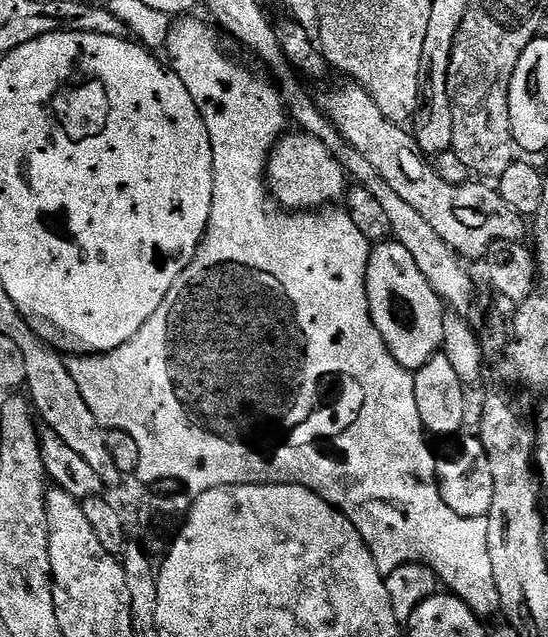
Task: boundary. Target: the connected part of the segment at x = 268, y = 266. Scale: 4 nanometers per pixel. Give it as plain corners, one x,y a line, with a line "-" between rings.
182,16
182,17
179,17
179,18
178,18
178,19
177,19
177,21
175,21
175,22
174,22
174,23
173,23
173,25
171,25
171,28
170,28
170,35
169,35
169,36
168,36
168,38
167,38
167,42
166,42
166,44
165,44
165,47
164,47
164,54
166,54
166,58
167,58
167,59
166,59
166,58
165,58
165,61
166,61
166,62
167,62
167,63
168,63
168,66
169,66
169,62
168,62
168,61
170,61
170,66
171,66
171,68
172,68
172,69
174,69
174,71
172,71
172,74
173,74
173,77
176,77
176,78
178,78
178,79
180,79
180,81
182,81
182,83
183,83
183,84
184,84
184,88
185,88
185,89
186,89
186,91
187,91
187,92
188,92
188,93
190,93
190,95
191,95
191,96
192,96
192,100
193,100
193,101
194,101
194,103
195,103
195,104
196,104
196,108
197,108
197,109
198,109
198,111
199,111
199,112
200,112
200,116
201,116
201,117
202,117
202,119
203,119
203,120
204,120
204,124
205,124
205,125
206,125
206,131
207,131
207,132
208,132
208,136
209,136
209,137
210,137
210,147
211,147
211,148
212,148
212,168
213,168
213,169
214,169
214,176
213,176
213,178
211,178
211,179
210,179
210,183
211,183
211,184
212,184
212,212
211,212
211,213
210,213
210,215
209,215
209,216
208,216
208,224
207,224
207,225
206,225
206,226
205,226
205,227
206,227
206,231
205,231
205,232
204,232
204,236
203,236
203,237
202,237
202,239
201,239
201,240
200,240
200,244
199,244
199,245
198,245
198,247
197,247
197,248
196,248
196,252
195,252
195,253
194,253
194,255
193,255
193,256
191,256
191,257
190,257
190,259
188,259
188,261
187,261
187,263
186,263
186,267
185,267
185,268
184,268
184,272
180,272
180,276
176,276
176,284
172,284
172,288
168,288
168,296
164,296
164,304
160,304
160,308
156,308
156,312
152,312
152,316
148,316
148,324
144,324
144,328
140,328
140,332
136,332
136,336
135,336
135,337
134,337
134,338
133,338
133,339
132,339
132,340
128,340
128,341
127,341
127,342
125,342
125,343
124,343
124,344
120,344
120,348
116,348
116,349
115,349
115,350
110,350
110,351
109,351
109,352
107,352
107,353
106,353
106,354
83,354
83,355
81,355
81,356
70,356
70,357
67,357
67,358
66,358
66,367
67,367
67,368
68,368
68,372
69,372
69,373
70,373
70,375
71,375
71,376
72,376
72,380
76,380
76,388
80,388
80,396
84,396
84,404
88,404
88,408
92,408
92,416
96,416
96,420
97,420
97,421
98,421
98,423
99,423
99,424
101,424
101,425
102,425
102,426
103,426
103,427
104,427
104,428
105,428
105,429
106,429
106,430
123,430
123,431
124,431
124,432
128,432
128,436
132,436
132,440
136,440
136,448
140,448
140,464
139,464
139,465
138,465
138,468
137,468
137,471
136,471
136,478
139,478
139,480
140,480
140,481
142,481
142,482
146,482
146,483
145,483
145,484
153,484
153,483
155,483
155,482
159,482
159,481
160,481
160,480
176,480
176,481
177,481
177,482
179,482
179,483
180,483
180,485
181,485
181,486
184,486
184,487
186,487
186,489
187,489
187,491
189,491
189,493
190,493
190,494
191,494
191,495
194,495
194,496
197,496
197,495
200,495
200,494
203,494
203,493
204,493
204,492
208,492
208,491
209,491
209,490
215,490
215,489
216,489
216,488
220,488
220,487
221,487
221,486
303,486
303,487
304,487
304,488
308,488
308,489
309,489
309,490
311,490
311,491
312,491
312,492
316,492
316,496
320,496
320,497
321,497
321,498
322,498
322,499
324,499
324,501
325,501
325,502
327,502
327,503
328,503
328,504
332,504
332,505
333,505
333,506
337,506
337,508
338,508
338,510
339,510
339,512
341,512
341,513
342,513
342,515
343,515
343,516
344,516
344,517
346,517
346,519
348,519
348,521
349,521
349,522
350,522
350,523
351,523
351,524
353,524
353,526
354,526
354,527
355,527
355,528
356,528
356,532
360,532
360,536
361,536
361,537
362,537
362,539
363,539
363,540
364,540
364,544
365,544
365,545
366,545
366,546
367,546
367,548
369,548
369,549
370,549
370,551
371,551
371,552
372,552
372,560
376,560
376,568
377,568
377,569
378,569
378,570
379,570
379,572
380,572
380,573
381,573
381,574
382,574
382,575
383,575
383,576
385,576
385,575
387,575
387,574
391,574
391,572
393,572
393,570
395,570
395,569
396,569
396,568
400,568
400,567
401,567
401,566
403,566
403,565
404,565
404,564
408,564
408,563
409,563
409,562
422,562
422,563
423,563
423,564
424,564
424,565
426,565
426,566
431,566
431,568
432,568
432,569
433,569
433,570
434,570
434,572
435,572
435,574
437,574
437,575
438,575
438,577
439,577
439,579
440,579
440,582
441,582
441,585
442,585
442,586
443,586
443,587
445,587
445,589
446,589
446,590
447,590
447,591
449,591
449,593
452,593
452,594
455,594
455,595
456,595
456,597
457,597
457,598
459,598
459,599
460,599
460,600
464,600
464,604
468,604
468,608
472,608
472,612
473,612
473,613
474,613
474,614
476,614
476,615
478,615
478,617
479,617
479,618
481,618
481,619
483,619
483,620
486,620
486,619
489,619
489,618
488,618
488,616
489,616
489,614
492,614
492,613
494,613
494,612
495,612
495,614
496,614
496,613
497,613
497,612
498,612
498,611
499,611
499,608
500,608
500,607
499,607
499,605
498,605
498,593
497,593
497,592
496,592
496,579
494,579
494,578
493,578
493,577
492,577
492,563
491,563
491,562
490,562
490,559
489,559
489,557
488,557
488,524
487,524
487,523
486,523
486,520
485,520
485,518
465,518
465,517
464,517
464,516
460,516
460,515
459,515
459,514
455,514
455,513
454,513
454,512
452,512
452,508
448,508
448,504
444,504
444,500
443,500
443,499
442,499
442,497
441,497
441,496
440,496
440,492
439,492
439,491
438,491
438,458
437,458
437,457
436,457
436,454
433,454
433,452
432,452
432,451
430,451
430,446
429,446
429,444
428,444
428,443
426,443
426,441
428,441
428,435
427,435
427,433
426,433
426,430
425,430
425,428
424,428
424,427
423,427
423,426
422,426
422,421
421,421
421,420
420,420
420,411
419,411
419,409
417,409
417,408
416,408
416,388
415,388
415,387
414,387
414,376
413,376
413,373
411,373
411,371
409,371
409,370
406,370
406,369
404,369
404,368
403,368
403,366
401,366
401,364
400,364
400,363
399,363
399,362
397,362
397,361
396,361
396,360
395,360
395,358
394,358
394,357
393,357
393,355
391,355
391,354
390,354
390,349
389,349
389,348
388,348
388,344
387,344
387,343
386,343
386,341
384,341
384,340
383,340
383,338
382,338
382,337
381,337
381,336
380,336
380,332
376,332
376,324
372,324
372,316
371,316
371,315
370,315
370,305
369,305
369,304
368,304
368,292
367,292
367,291
366,291
366,269
367,269
367,268
368,268
368,260
369,260
369,259
370,259
370,252
371,252
371,249
372,249
372,243
371,243
371,242
369,242
369,241
368,241
368,240
367,240
367,238
366,238
366,237
365,237
365,236
364,236
364,232
360,232
360,228
356,228
356,224
352,224
352,216
351,216
351,215
350,215
350,213
349,213
349,212
347,212
347,211
346,211
346,210
345,210
345,209
342,209
342,208
339,208
339,210
334,210
334,209
338,209
338,208
319,208
319,209
317,209
317,210
315,210
315,211
313,211
313,212
287,212
287,211
286,211
286,210
285,210
285,209
282,209
282,208
279,208
279,207
278,207
278,206
277,206
277,205
275,205
275,203
274,203
274,202
273,202
273,201
272,201
272,198
271,198
271,195
270,195
270,194
269,194
269,193
268,193
268,187
267,187
267,184
266,184
266,163
267,163
267,161
268,161
268,159
269,159
269,156
270,156
270,151
271,151
271,150
273,150
273,149
274,149
274,143
275,143
275,141
276,141
276,136
278,136
278,135
281,135
281,134
282,134
282,133
283,133
283,131
285,131
285,130
286,130
286,129
287,129
287,127
286,127
286,128
285,128
285,126
288,126
288,115
287,115
287,112
286,112
286,107
285,107
285,106
283,106
283,104
282,104
282,96
281,96
281,93
279,93
279,91
278,91
278,90
277,90
277,89
275,89
275,87
274,87
274,86
273,86
273,85
271,85
271,83
270,83
270,86
271,86
271,87
270,87
270,86
269,86
269,84
268,84
268,83
266,83
266,82
265,82
265,80
264,80
264,79
262,79
262,78
257,78
257,76
256,76
256,75
254,75
254,74
253,74
253,72
252,72
252,71
250,71
250,70
249,70
249,68
248,68
248,67
246,67
246,66
241,66
241,64
240,64
240,63
238,63
238,62
233,62
233,60
232,60
232,59
230,59
230,58
229,58
229,56
228,56
228,55
226,55
226,54
225,54
225,52
224,52
224,51
222,51
222,50
221,50
221,48
220,48
220,47
218,47
218,34
219,34
219,31
218,31
218,30
217,30
217,29
215,29
215,27
214,27
214,26
213,26
213,25
211,25
211,23
210,23
210,22
209,22
209,21
206,21
206,22
207,22
207,23
206,23
206,22
201,22
201,20
200,20
200,19
198,19
198,18
194,18
194,17
198,17
198,16

